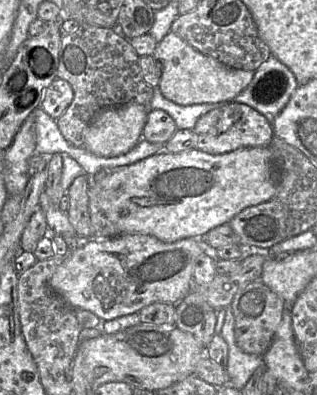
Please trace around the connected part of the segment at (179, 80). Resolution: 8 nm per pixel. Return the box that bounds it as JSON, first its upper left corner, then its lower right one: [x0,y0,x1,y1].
[153,32,255,105]

